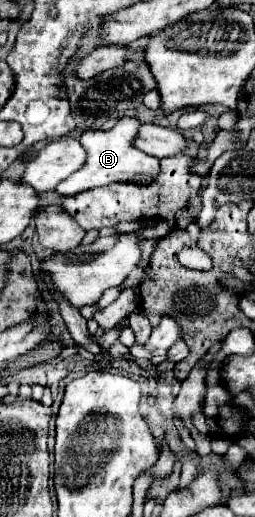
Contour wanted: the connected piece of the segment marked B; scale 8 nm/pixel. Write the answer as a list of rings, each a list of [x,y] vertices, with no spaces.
[[[121,116],[117,124],[111,130],[87,130],[81,134],[81,144],[87,150],[87,162],[81,170],[71,174],[63,184],[55,188],[59,196],[73,196],[77,192],[97,188],[97,186],[107,186],[111,182],[125,182],[131,180],[133,176],[145,174],[145,176],[157,176],[159,174],[159,160],[155,156],[147,156],[139,148],[135,148],[135,136],[143,122],[135,116]]]

